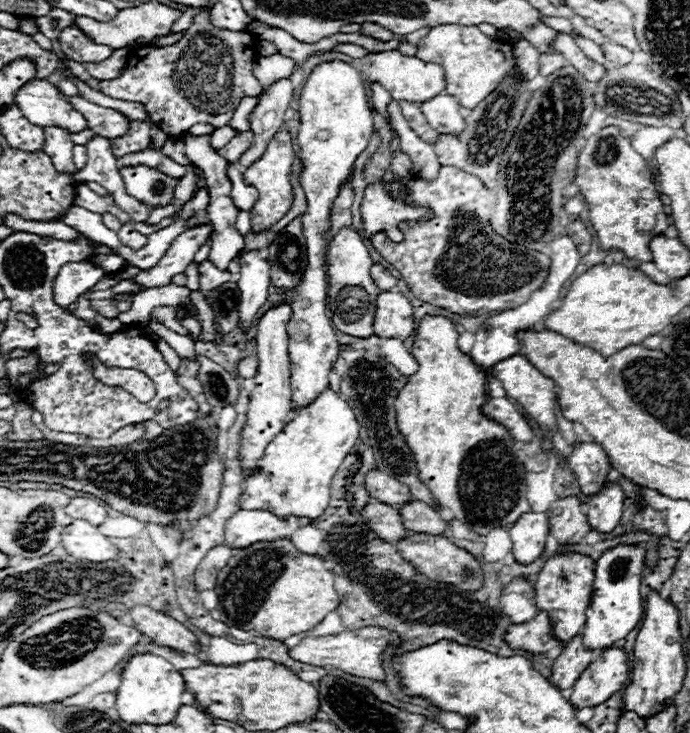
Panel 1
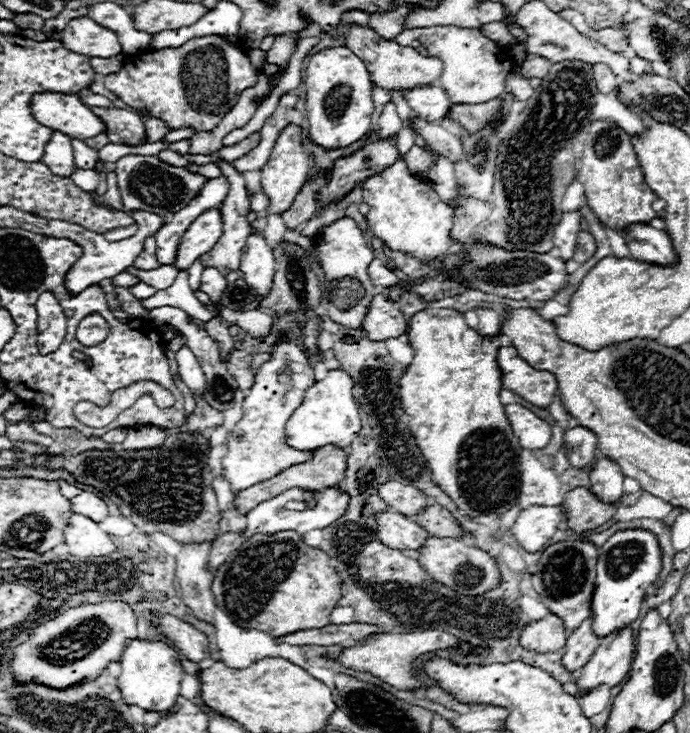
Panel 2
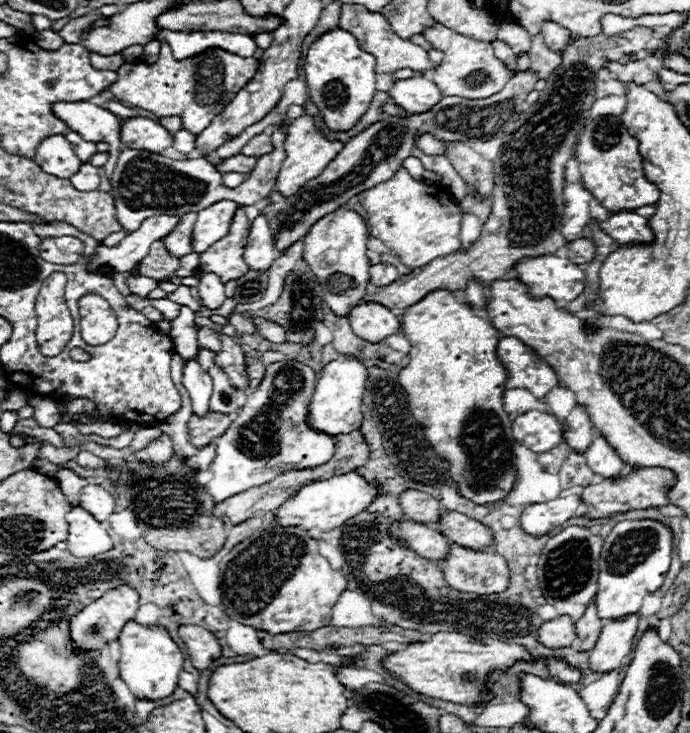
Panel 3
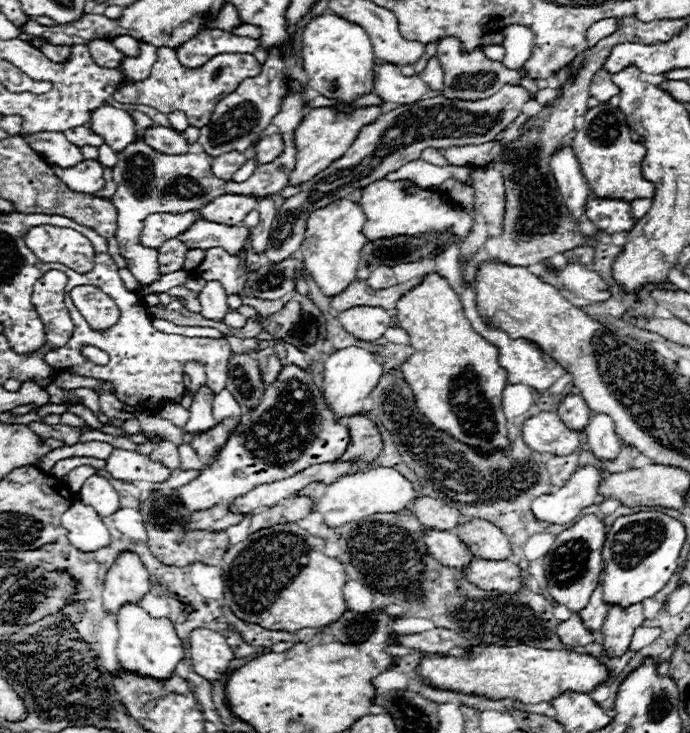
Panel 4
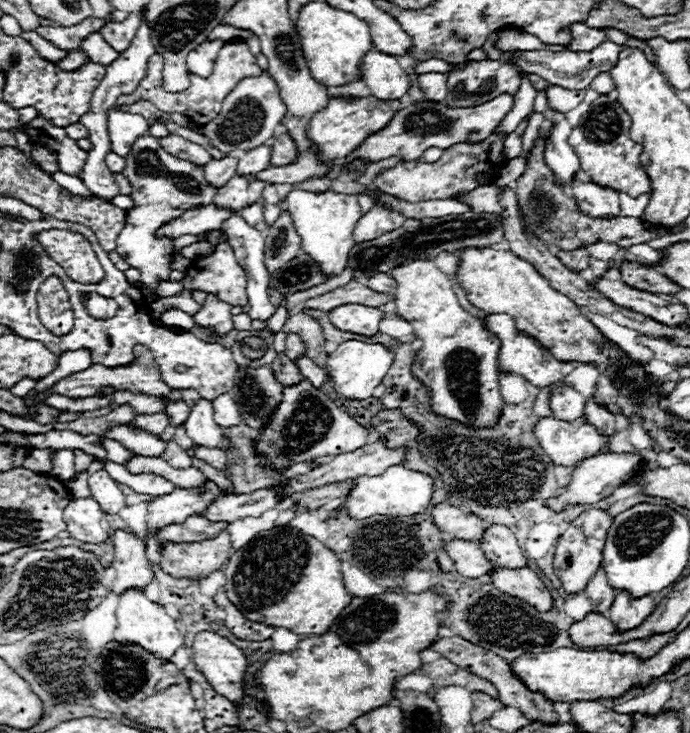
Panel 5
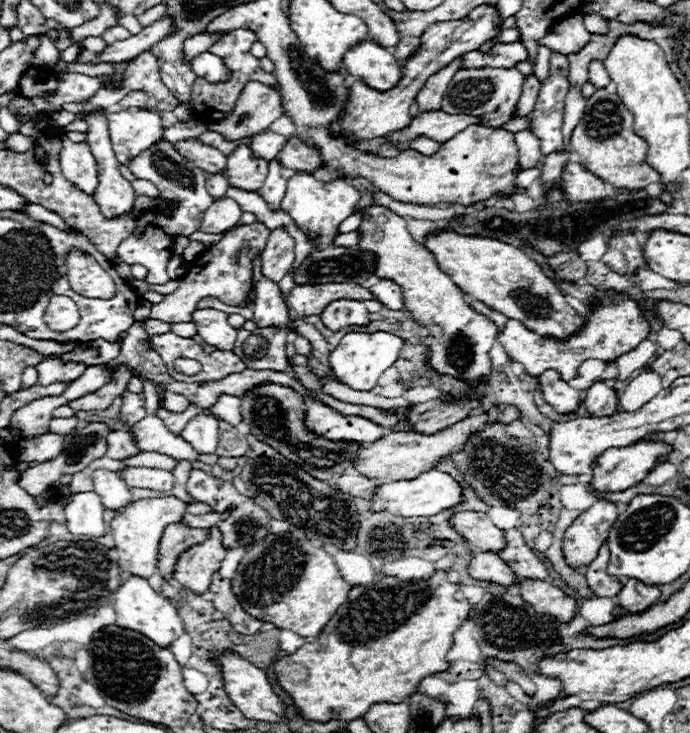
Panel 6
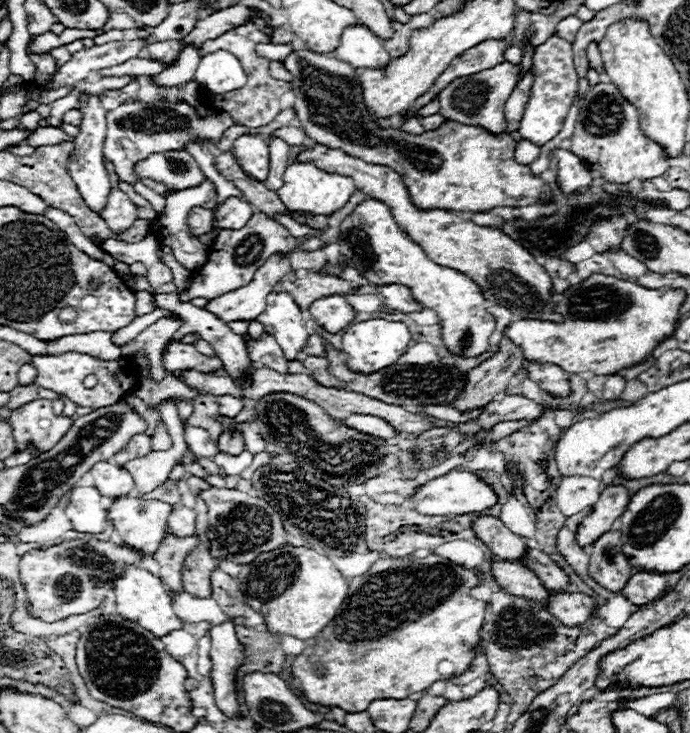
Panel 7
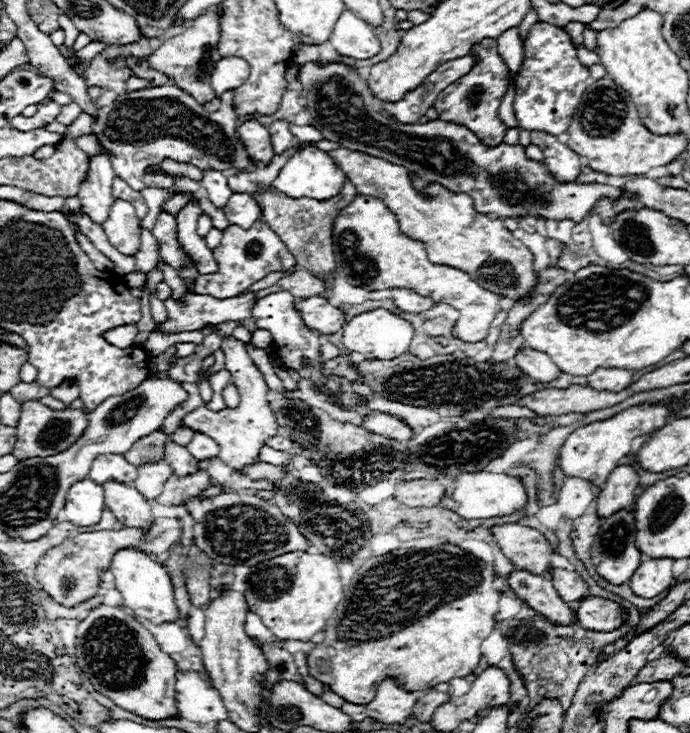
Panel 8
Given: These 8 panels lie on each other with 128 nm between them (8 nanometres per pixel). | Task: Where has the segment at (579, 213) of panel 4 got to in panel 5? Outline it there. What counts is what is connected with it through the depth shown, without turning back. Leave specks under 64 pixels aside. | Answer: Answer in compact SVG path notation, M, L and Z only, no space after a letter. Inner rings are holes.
M556 112L550 118L550 122L552 122L552 128L544 142L544 160L546 160L548 168L554 172L556 180L562 186L568 186L572 176L580 168L580 160L578 160L576 152L572 150L572 146L568 144L572 126L568 124L568 120L562 112Z

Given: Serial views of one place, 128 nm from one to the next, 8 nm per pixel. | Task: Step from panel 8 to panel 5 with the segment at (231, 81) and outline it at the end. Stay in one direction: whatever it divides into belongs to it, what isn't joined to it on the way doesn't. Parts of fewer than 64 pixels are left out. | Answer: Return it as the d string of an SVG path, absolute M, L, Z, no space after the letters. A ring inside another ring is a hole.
M204 42L200 44L198 48L194 48L194 52L190 52L188 56L188 68L202 76L202 78L208 78L214 70L214 64L216 64L216 56L218 56L218 50L224 46L224 42Z

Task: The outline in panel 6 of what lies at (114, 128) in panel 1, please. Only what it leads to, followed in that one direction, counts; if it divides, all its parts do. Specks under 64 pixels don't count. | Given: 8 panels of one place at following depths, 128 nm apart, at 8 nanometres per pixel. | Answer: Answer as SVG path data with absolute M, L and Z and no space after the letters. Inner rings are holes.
M186 140L186 142L178 142L174 144L174 148L186 156L188 160L192 160L194 164L198 164L198 168L202 168L208 174L226 174L226 156L206 144L200 144L196 140Z

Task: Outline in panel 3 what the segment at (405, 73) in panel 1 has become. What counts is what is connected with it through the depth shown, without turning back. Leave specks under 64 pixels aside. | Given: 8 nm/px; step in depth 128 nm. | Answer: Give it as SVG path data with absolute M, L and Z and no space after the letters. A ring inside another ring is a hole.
M342 4L338 24L340 24L340 28L346 28L348 32L354 32L354 36L358 36L360 48L366 48L366 52L374 54L378 74L382 74L382 72L390 74L390 72L396 72L400 68L412 68L412 70L420 72L420 70L428 70L432 66L432 62L428 60L428 52L414 42L402 40L390 28L390 22L380 12L370 12L368 8L364 8L360 4Z

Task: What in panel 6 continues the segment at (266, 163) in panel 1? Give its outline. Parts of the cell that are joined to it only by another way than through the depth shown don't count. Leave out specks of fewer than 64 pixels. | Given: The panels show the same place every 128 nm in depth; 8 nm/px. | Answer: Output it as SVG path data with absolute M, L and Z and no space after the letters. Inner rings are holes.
M478 6L474 8L474 12L470 12L466 18L462 20L448 20L442 24L432 24L426 28L426 32L422 34L422 44L420 48L402 64L402 78L400 82L386 92L378 92L370 86L366 86L364 80L354 82L354 86L350 88L350 98L346 104L346 114L342 118L342 122L334 124L334 130L342 130L346 132L354 142L358 140L370 140L376 136L386 136L392 130L400 130L410 122L410 104L414 102L416 94L420 92L420 88L426 84L426 80L436 74L438 70L442 70L444 66L448 66L454 58L464 56L466 52L478 50L486 40L496 38L502 32L500 26L500 10L496 6Z

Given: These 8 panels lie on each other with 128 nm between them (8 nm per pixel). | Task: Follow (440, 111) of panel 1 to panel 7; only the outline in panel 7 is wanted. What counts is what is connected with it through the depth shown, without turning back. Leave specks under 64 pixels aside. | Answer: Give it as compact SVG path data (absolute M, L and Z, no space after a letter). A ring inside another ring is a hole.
M364 24L346 26L334 56L346 60L354 68L384 68L390 62L382 40Z

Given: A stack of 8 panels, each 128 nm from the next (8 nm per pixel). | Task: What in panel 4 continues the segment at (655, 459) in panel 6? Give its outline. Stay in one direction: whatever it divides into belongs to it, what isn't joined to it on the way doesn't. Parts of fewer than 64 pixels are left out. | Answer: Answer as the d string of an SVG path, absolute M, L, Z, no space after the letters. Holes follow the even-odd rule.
M586 464L576 470L570 480L554 494L544 494L532 502L532 512L538 520L550 524L566 524L580 514L582 508L598 502L600 468Z

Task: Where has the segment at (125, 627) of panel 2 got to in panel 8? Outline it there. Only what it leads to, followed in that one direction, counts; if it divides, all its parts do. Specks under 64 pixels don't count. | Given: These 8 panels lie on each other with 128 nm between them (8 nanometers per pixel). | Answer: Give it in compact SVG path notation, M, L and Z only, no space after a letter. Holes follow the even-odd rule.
M116 480L104 482L106 492L106 508L124 522L126 526L148 528L152 524L152 508L150 502L130 484L122 484Z

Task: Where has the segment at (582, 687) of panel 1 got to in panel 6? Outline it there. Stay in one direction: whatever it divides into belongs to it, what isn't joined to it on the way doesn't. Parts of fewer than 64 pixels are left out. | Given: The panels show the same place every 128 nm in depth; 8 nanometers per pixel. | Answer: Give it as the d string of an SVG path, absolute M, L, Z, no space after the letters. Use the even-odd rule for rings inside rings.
M630 578L622 586L622 592L618 594L618 598L620 598L620 606L626 608L630 614L640 614L646 608L650 608L650 604L654 600L660 598L660 588L658 586L648 586L640 580Z

